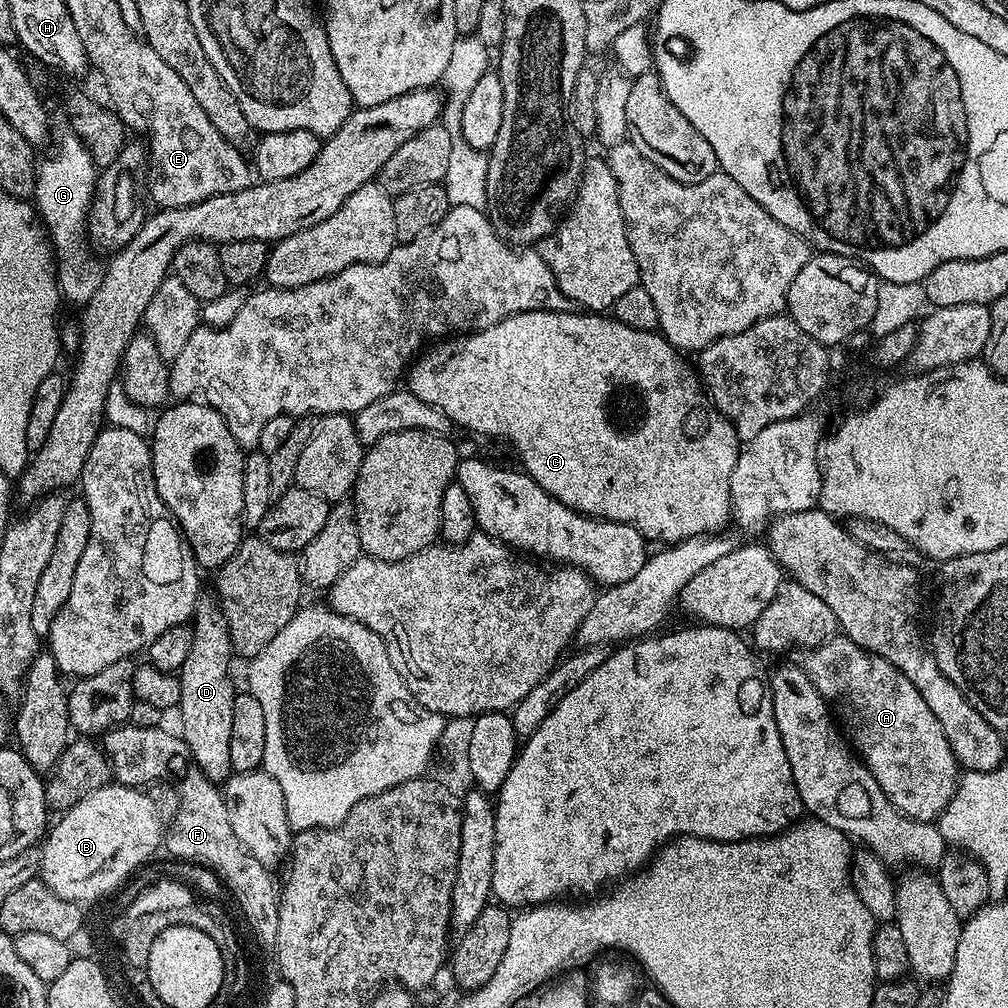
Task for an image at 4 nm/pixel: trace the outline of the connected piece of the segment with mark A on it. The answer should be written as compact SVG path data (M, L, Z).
M837 634L830 640L809 648L803 653L802 667L804 673L814 682L818 694L827 700L839 717L838 724L849 745L857 756L863 760L870 774L882 786L886 798L899 812L915 820L939 821L946 810L950 798L956 793L958 783L958 765L946 734L942 734L942 725L934 718L930 706L922 699L922 694L886 658L873 656L862 646L850 642L847 636Z

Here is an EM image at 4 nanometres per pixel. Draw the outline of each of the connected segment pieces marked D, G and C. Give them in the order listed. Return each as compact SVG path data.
M211 595L208 596L202 597L200 601L197 599L194 604L194 642L190 645L190 654L186 657L186 662L182 662L178 673L178 713L180 712L180 724L184 727L182 737L194 762L206 778L220 786L233 775L230 766L230 725L234 723L234 698L238 688L237 685L232 685L232 676L228 673L228 663L234 660L228 623L219 603Z
M75 134L60 140L60 156L48 156L39 161L36 170L34 207L43 223L44 231L52 242L54 260L58 265L58 283L61 297L73 300L77 306L94 298L94 290L102 286L105 265L92 257L93 251L86 239L86 221L92 197L96 194L98 169L92 153Z
M534 310L508 316L481 332L468 332L455 338L441 339L437 344L440 345L432 349L429 347L407 369L407 391L413 392L419 400L446 414L448 421L455 427L457 424L468 432L481 432L484 436L501 436L502 439L509 440L516 447L516 452L524 463L521 464L523 471L527 472L531 480L538 482L538 486L542 486L546 494L550 494L566 507L597 520L613 520L619 524L629 524L644 535L645 541L660 540L665 546L678 544L691 536L719 533L730 524L732 520L730 478L740 457L742 441L736 433L736 427L716 409L715 404L710 402L699 371L693 365L691 368L683 360L685 357L669 340L665 340L659 331L634 330L634 326L626 326L611 315L587 310L571 312Z

